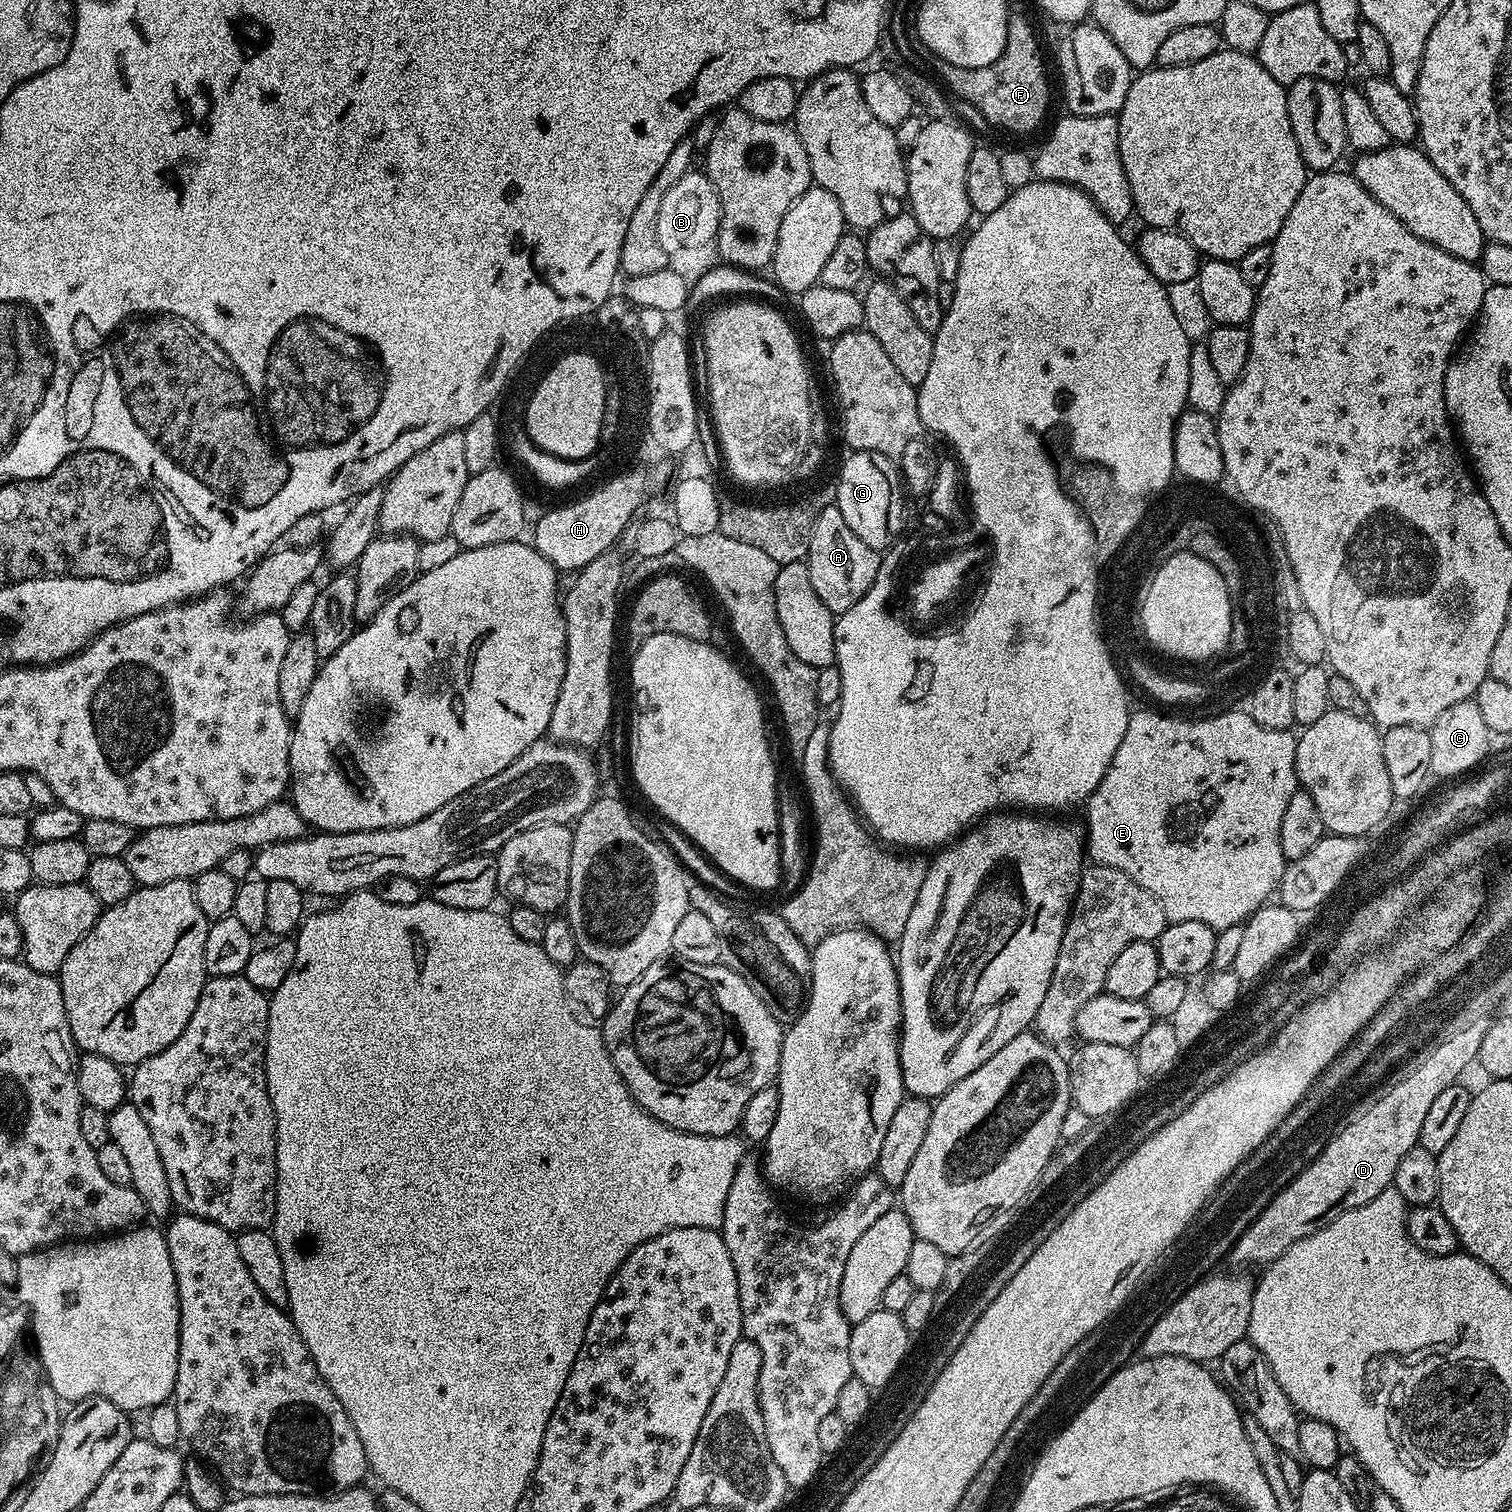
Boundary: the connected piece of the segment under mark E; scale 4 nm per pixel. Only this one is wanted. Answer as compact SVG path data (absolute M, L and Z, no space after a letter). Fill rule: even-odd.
M1247 711L1224 712L1221 716L1212 716L1209 720L1179 720L1176 716L1163 716L1160 712L1136 712L1128 717L1126 735L1123 736L1114 758L1102 778L1102 782L1086 801L1088 824L1086 823L1086 852L1093 865L1105 864L1114 870L1122 870L1142 890L1154 894L1164 911L1168 922L1206 922L1206 926L1217 930L1229 928L1235 924L1244 924L1252 913L1269 903L1268 895L1275 893L1286 867L1282 854L1280 831L1282 814L1286 814L1286 805L1298 791L1296 778L1296 742L1297 737L1291 731L1266 730L1254 722Z

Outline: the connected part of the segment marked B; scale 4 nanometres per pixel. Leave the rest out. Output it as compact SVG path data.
M689 170L670 190L666 190L666 198L662 198L662 206L658 206L658 242L662 242L662 250L669 254L688 254L700 250L703 244L711 245L720 228L720 199L718 190L712 185L712 180L703 171Z

